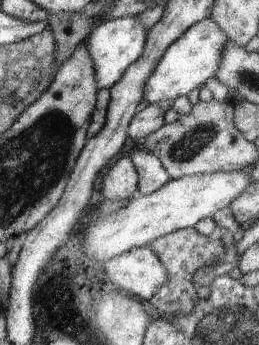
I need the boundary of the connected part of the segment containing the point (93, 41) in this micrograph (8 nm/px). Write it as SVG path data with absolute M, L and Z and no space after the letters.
M124 16L104 22L94 28L85 41L88 55L94 64L99 90L109 89L126 73L132 62L138 61L146 49L148 30L136 22L137 16Z

